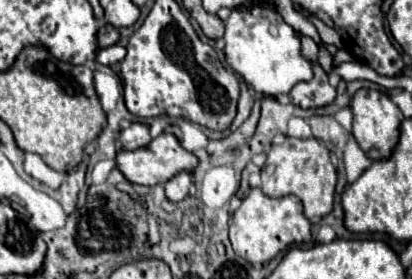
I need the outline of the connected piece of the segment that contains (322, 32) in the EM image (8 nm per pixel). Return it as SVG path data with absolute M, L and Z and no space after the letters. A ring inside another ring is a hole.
M311 16L309 20L315 24L321 40L323 40L323 44L333 44L333 46L337 46L337 48L341 46L341 38L339 38L339 34L337 34L335 30L331 30L327 24L323 24L323 22L321 22L319 18L315 18L315 16Z

